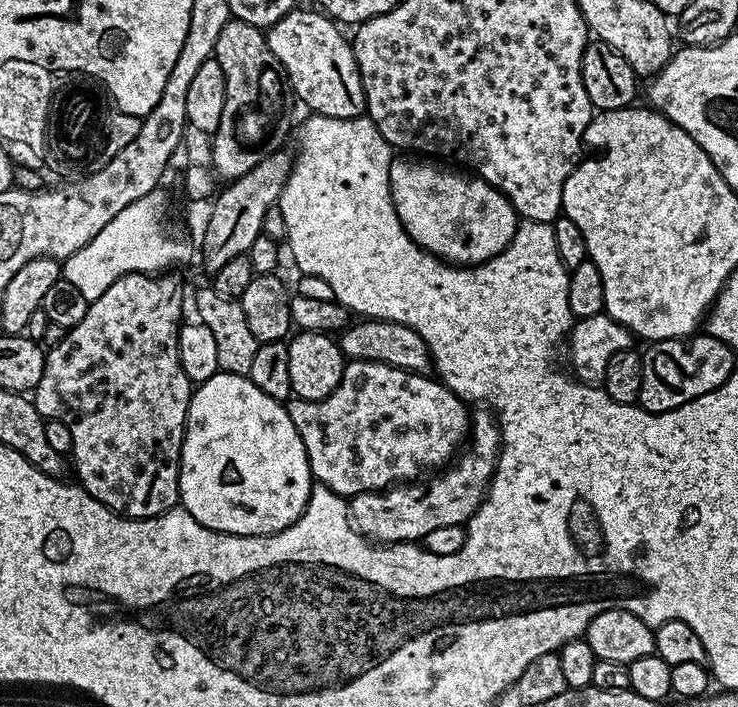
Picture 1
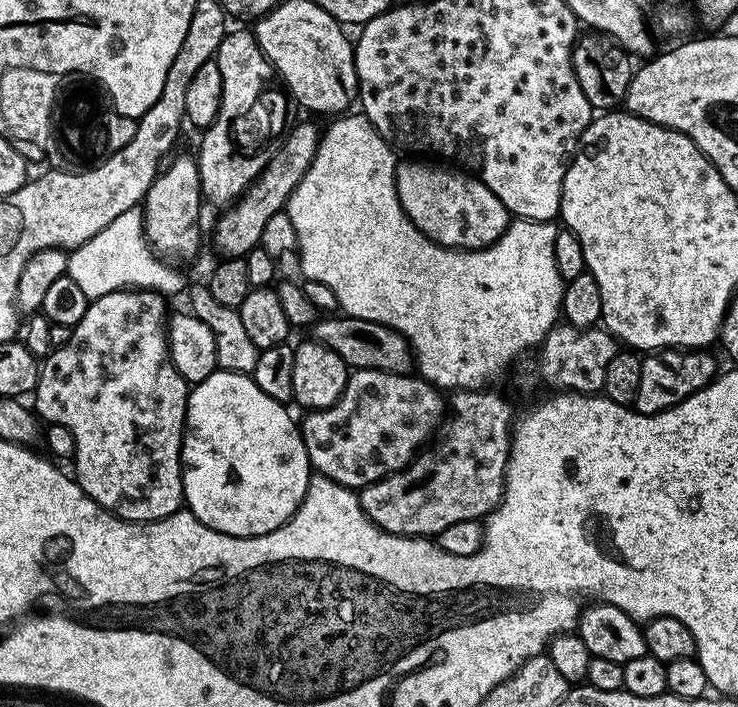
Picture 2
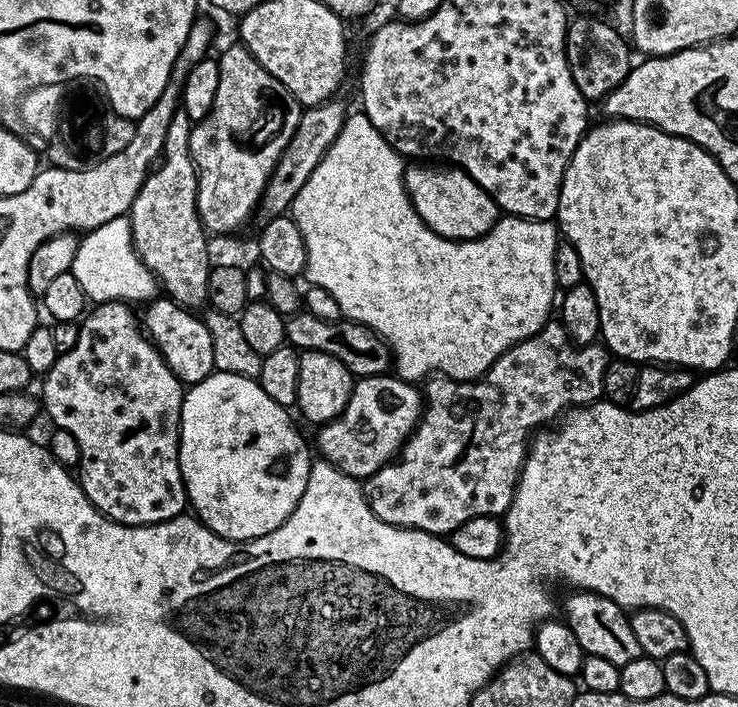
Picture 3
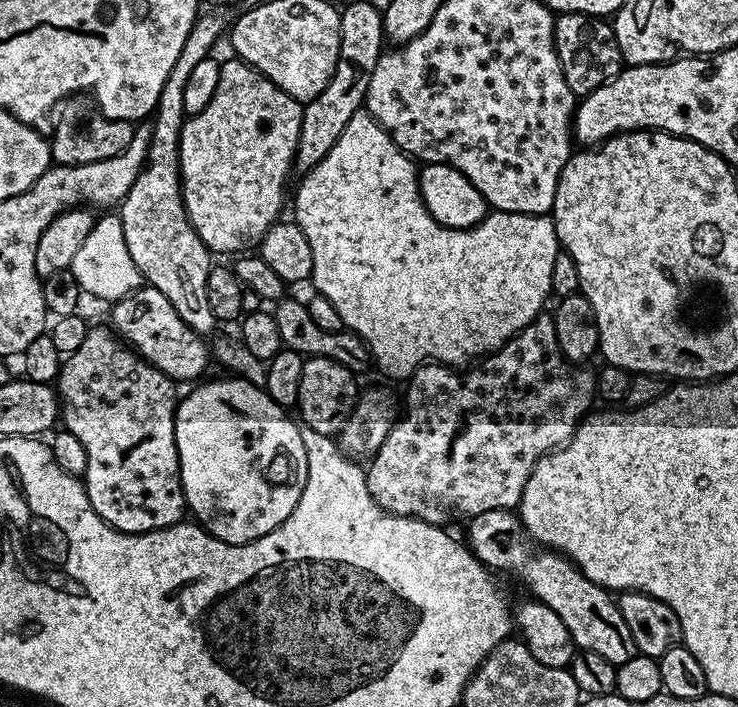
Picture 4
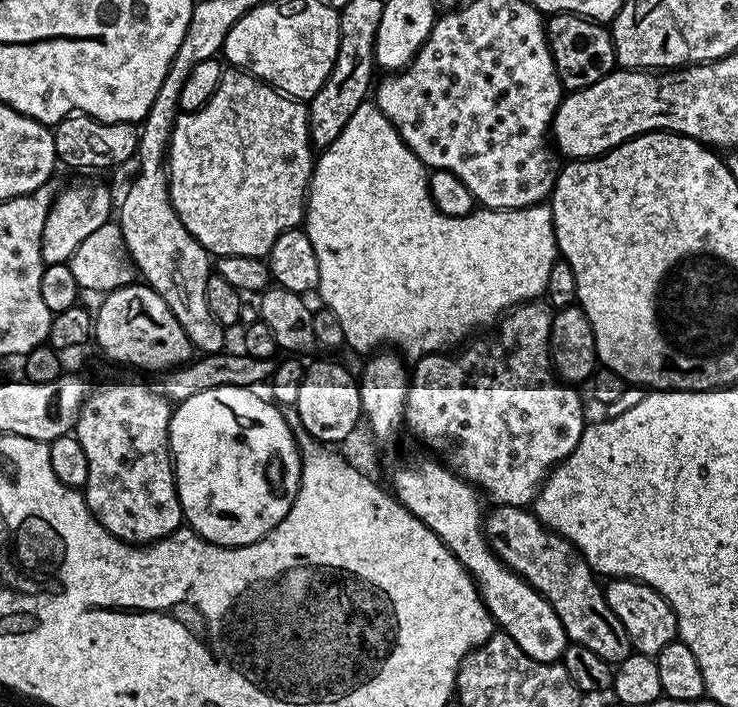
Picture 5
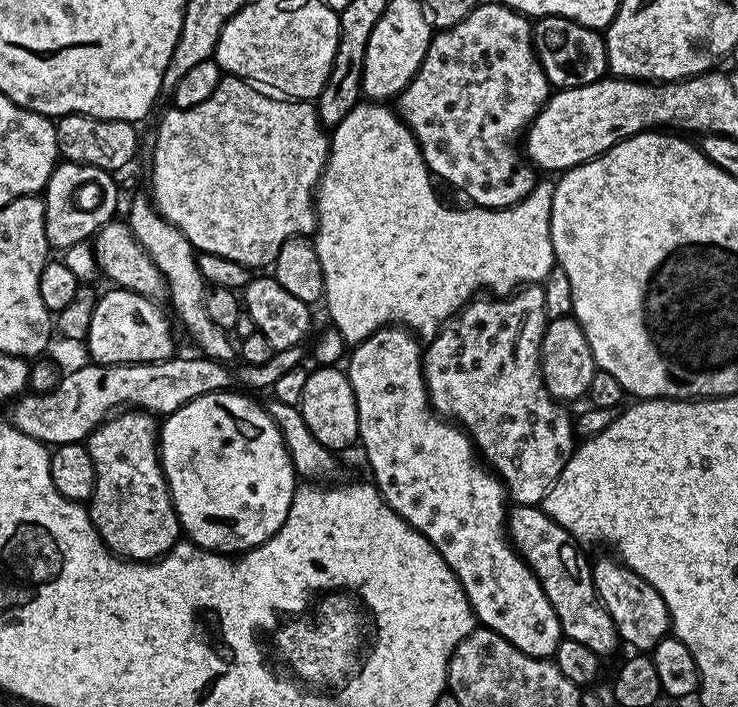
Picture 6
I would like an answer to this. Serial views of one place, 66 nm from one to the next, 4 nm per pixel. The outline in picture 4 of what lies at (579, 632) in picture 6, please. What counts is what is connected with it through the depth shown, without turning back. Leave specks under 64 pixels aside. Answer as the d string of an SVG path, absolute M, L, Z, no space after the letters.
M486 510L471 517L467 524L468 551L489 570L520 576L521 582L532 591L529 593L541 604L550 606L550 610L566 622L566 630L570 630L577 649L594 650L594 654L602 654L606 662L617 666L638 655L634 638L620 613L620 605L608 589L590 582L590 578L582 575L579 568L561 553L533 543L515 511Z

